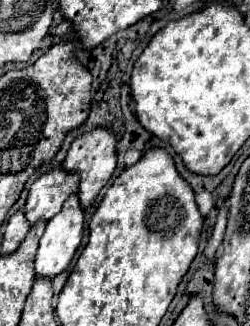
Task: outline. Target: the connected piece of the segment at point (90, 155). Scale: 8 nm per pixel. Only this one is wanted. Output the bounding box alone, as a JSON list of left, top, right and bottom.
[63,129,117,209]

